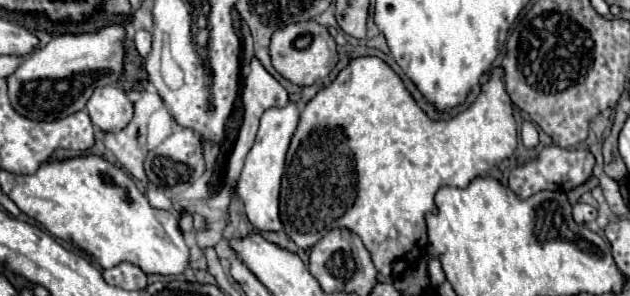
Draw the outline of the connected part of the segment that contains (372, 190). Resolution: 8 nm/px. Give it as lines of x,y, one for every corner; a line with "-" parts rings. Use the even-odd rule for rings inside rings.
357,57
357,59
349,61
349,65
343,71
339,71
335,81
329,87
323,87
301,111
297,131
293,133
293,139
291,139
291,145
289,145
289,151
287,151
287,167
285,167
285,175
283,175
283,187
281,187
281,205
279,205
279,209
283,213
285,233
291,235
291,239
297,243
297,247
309,249
329,229
347,227
347,229
351,229
353,233
357,233
361,237
365,249
371,253
375,269
383,277
397,277
399,273
403,273
405,269
409,269
417,261
419,253
423,253
423,247
427,245
427,233
425,233
423,217
425,217
425,213
435,211
433,197
435,197
437,189
443,187
443,185
467,187
473,177
487,175
487,171
491,167
495,167
503,159
511,157
515,147
517,147
517,123
515,123
515,117
513,117
513,103
507,97
507,89
503,85
503,67
491,67
489,69
489,81
485,85
481,85
481,93
479,93
479,97
475,99
475,103
471,107
457,113
449,121
435,121
435,119
427,117
427,113
415,103
413,95
407,91
401,77
383,59
379,59
379,57

